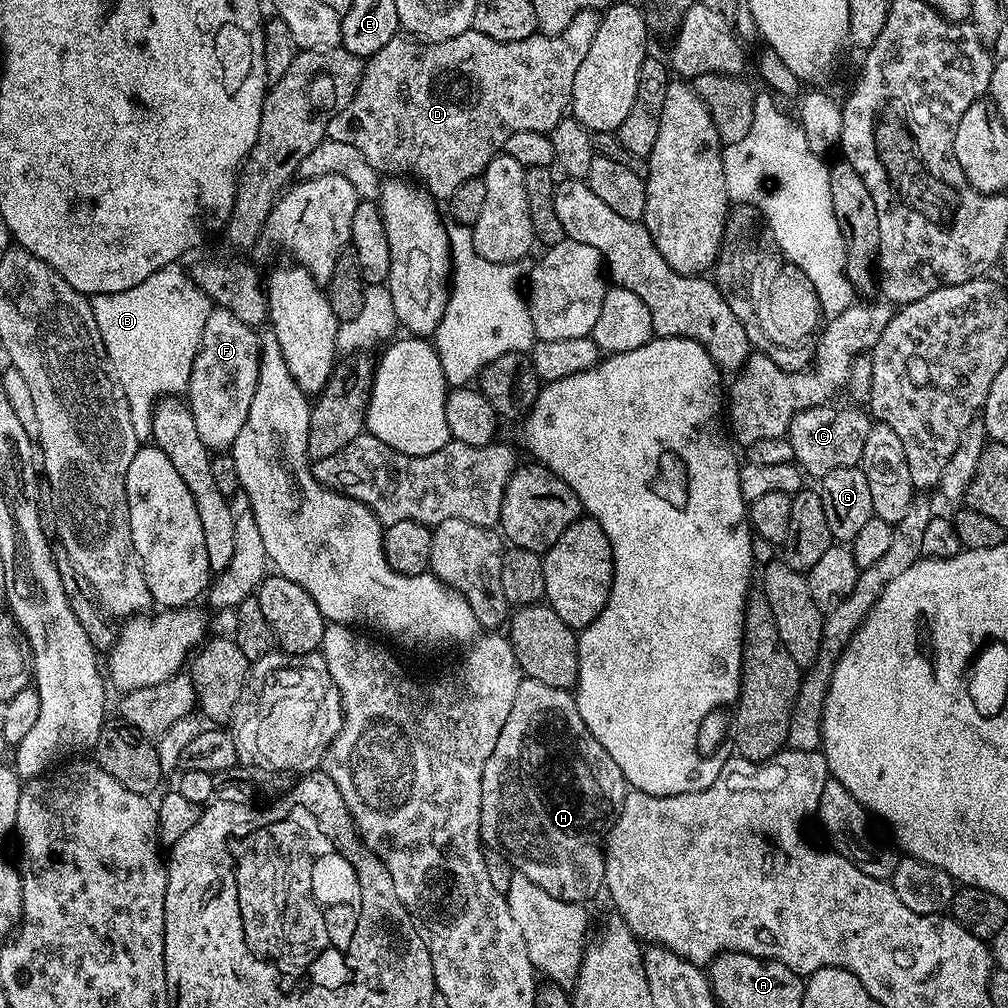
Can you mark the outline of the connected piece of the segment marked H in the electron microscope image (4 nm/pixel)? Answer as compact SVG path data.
M521 679L518 686L518 698L514 698L514 706L510 706L510 715L506 718L506 726L502 726L502 734L498 734L498 742L494 742L494 754L490 754L490 758L486 758L486 766L482 770L482 818L480 819L480 838L481 841L489 849L504 853L504 857L511 862L513 869L520 872L526 878L530 878L530 882L534 882L534 886L542 886L542 890L546 890L546 894L554 894L554 898L562 898L566 902L574 902L575 904L584 904L588 902L591 896L601 895L604 888L604 849L602 847L602 833L616 820L616 815L622 810L622 802L626 795L626 781L622 770L618 770L618 762L614 762L614 758L610 758L610 754L606 754L606 750L602 750L602 742L598 742L598 738L594 738L594 734L590 734L590 730L586 726L586 722L582 722L582 714L578 714L578 706L576 705L575 695L567 688L555 688L554 686L546 686L543 682Z

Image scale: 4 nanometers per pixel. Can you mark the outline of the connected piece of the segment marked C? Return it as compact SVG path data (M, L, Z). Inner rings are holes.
M826 403L802 410L794 414L788 427L786 439L794 446L795 463L809 477L822 478L830 474L830 470L857 467L862 458L862 446L866 446L866 434L870 434L873 426L869 413L859 407L832 407L831 403Z

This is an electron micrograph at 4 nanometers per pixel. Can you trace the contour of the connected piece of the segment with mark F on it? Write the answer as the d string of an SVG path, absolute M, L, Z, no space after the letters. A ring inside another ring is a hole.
M213 307L210 318L206 318L206 330L202 330L202 342L194 358L194 370L190 370L186 393L194 426L198 426L198 438L202 438L209 450L231 449L234 438L238 438L238 430L242 430L242 422L246 422L246 414L250 414L259 369L260 336L257 329L241 320L229 307Z

